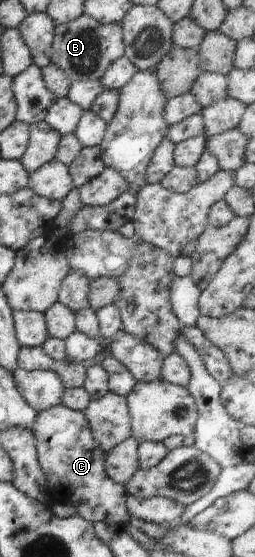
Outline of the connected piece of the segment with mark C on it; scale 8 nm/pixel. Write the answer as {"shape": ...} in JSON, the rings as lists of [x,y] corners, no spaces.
{"shape":[[[58,405],[38,414],[32,431],[36,441],[38,460],[52,486],[69,490],[70,498],[81,519],[93,524],[121,524],[130,522],[123,485],[115,483],[106,474],[106,454],[95,441],[89,422],[83,413]]]}

